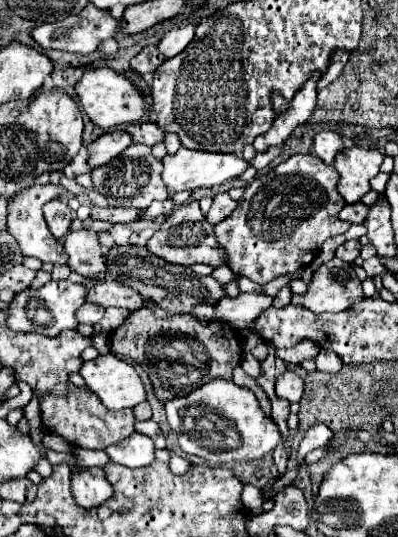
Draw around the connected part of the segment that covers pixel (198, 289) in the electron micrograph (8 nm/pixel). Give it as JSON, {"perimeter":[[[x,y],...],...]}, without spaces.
{"perimeter":[[[116,246],[114,250],[110,250],[106,258],[106,268],[116,282],[136,288],[138,292],[142,292],[144,298],[154,298],[154,302],[160,308],[176,314],[190,312],[198,304],[216,304],[220,298],[226,296],[226,290],[222,288],[222,284],[216,282],[212,276],[198,276],[188,266],[168,264],[166,260],[152,256],[146,248]]]}

